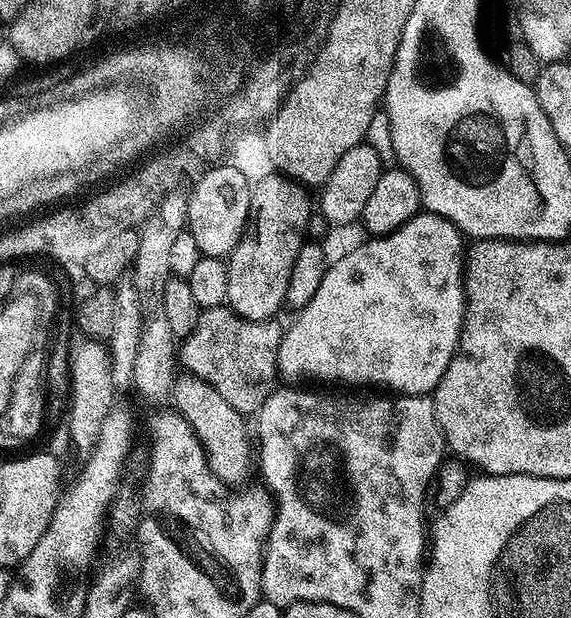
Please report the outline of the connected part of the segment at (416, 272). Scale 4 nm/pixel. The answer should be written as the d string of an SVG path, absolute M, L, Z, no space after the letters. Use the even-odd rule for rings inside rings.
M420 213L391 234L366 241L328 266L313 301L302 307L291 328L284 330L279 375L287 381L315 378L327 383L338 379L343 383L376 383L399 395L430 396L455 355L463 328L464 236L445 217Z

